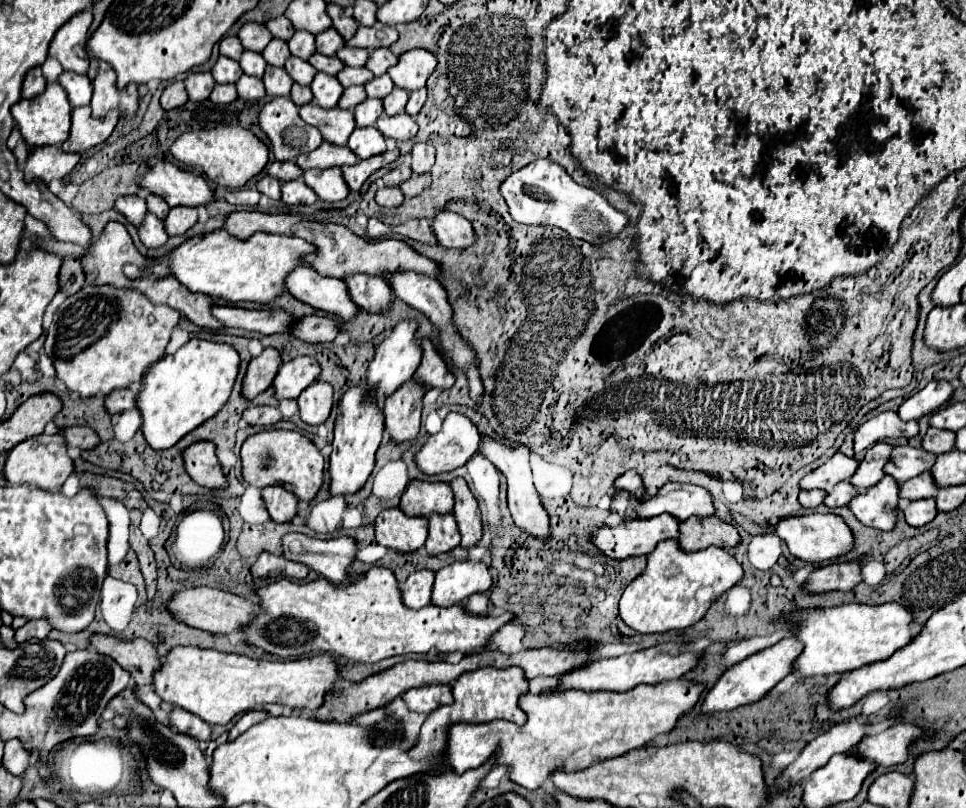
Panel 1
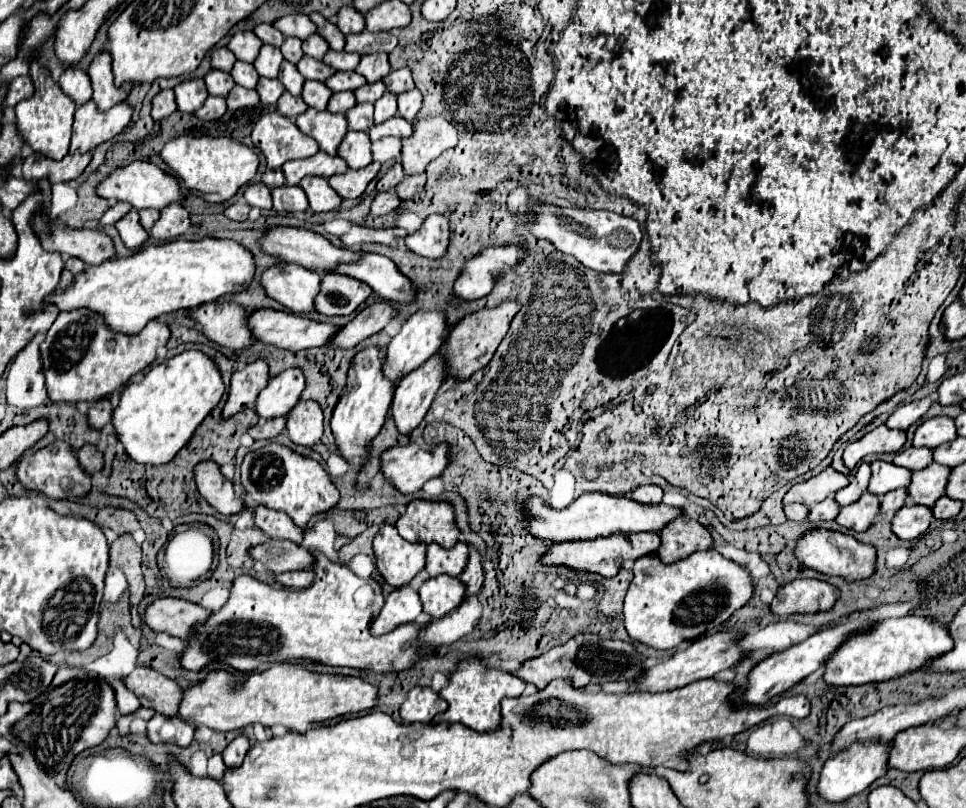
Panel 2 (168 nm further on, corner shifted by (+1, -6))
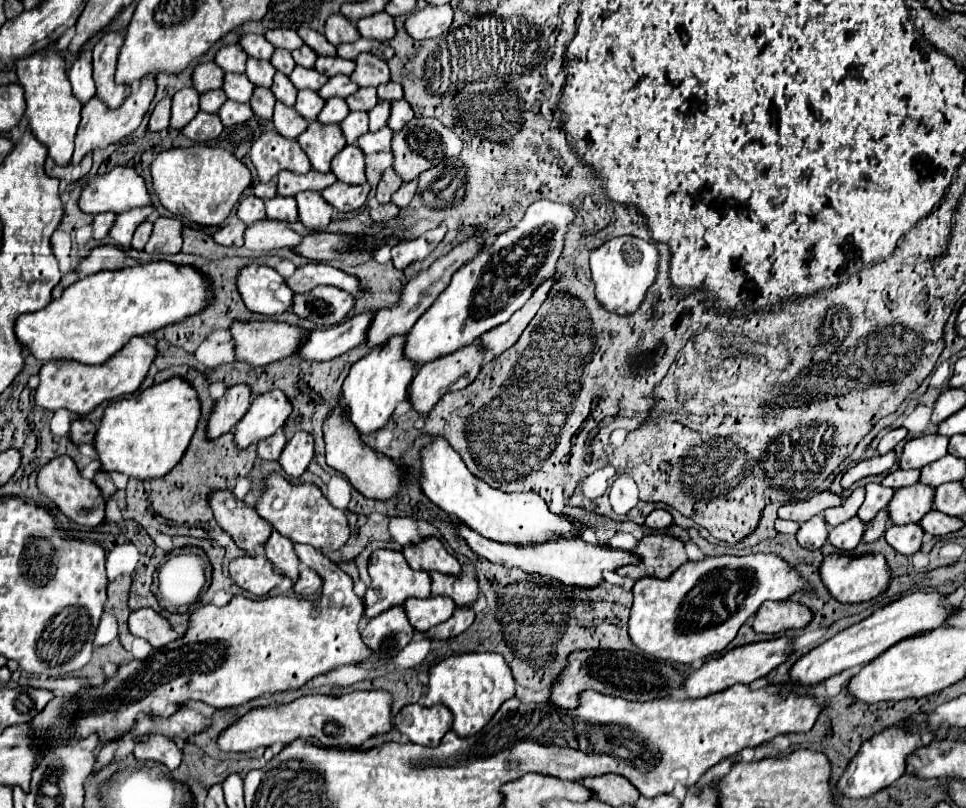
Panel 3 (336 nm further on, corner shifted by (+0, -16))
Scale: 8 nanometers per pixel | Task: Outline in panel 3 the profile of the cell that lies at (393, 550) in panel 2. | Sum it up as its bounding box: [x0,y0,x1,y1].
[365,550,431,618]

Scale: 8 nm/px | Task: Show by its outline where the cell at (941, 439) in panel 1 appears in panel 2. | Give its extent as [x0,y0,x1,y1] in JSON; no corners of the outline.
[894,446,932,470]

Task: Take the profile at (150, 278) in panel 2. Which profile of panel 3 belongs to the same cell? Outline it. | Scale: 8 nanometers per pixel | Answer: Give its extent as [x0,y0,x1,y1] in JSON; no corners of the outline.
[15,262,211,364]

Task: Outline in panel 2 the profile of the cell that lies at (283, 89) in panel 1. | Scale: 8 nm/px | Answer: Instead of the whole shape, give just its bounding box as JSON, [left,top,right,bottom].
[256,78,284,104]

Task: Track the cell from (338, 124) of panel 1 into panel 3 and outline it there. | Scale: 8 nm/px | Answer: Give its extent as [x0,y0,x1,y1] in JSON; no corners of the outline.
[297,122,345,172]

